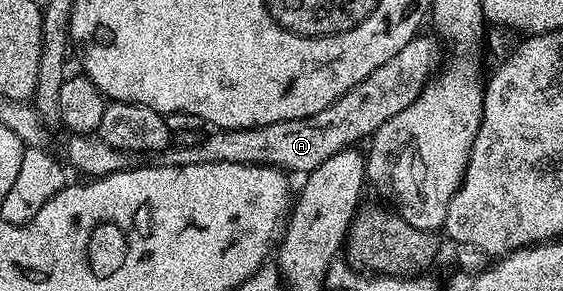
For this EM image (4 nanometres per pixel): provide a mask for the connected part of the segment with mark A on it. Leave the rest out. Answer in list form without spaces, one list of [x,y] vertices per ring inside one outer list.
[[[415,36],[411,43],[407,43],[407,47],[403,47],[403,51],[399,51],[399,55],[391,55],[383,67],[375,67],[367,79],[355,83],[351,91],[335,99],[331,107],[323,107],[319,115],[298,121],[267,123],[250,129],[213,129],[209,134],[206,132],[201,141],[189,147],[170,144],[162,153],[156,154],[156,164],[167,167],[187,167],[195,163],[272,165],[289,175],[308,175],[315,171],[315,167],[319,167],[319,163],[331,159],[331,155],[372,137],[374,131],[391,119],[391,115],[399,115],[399,111],[411,107],[411,103],[419,99],[425,86],[442,68],[441,48],[442,42],[436,36]]]

